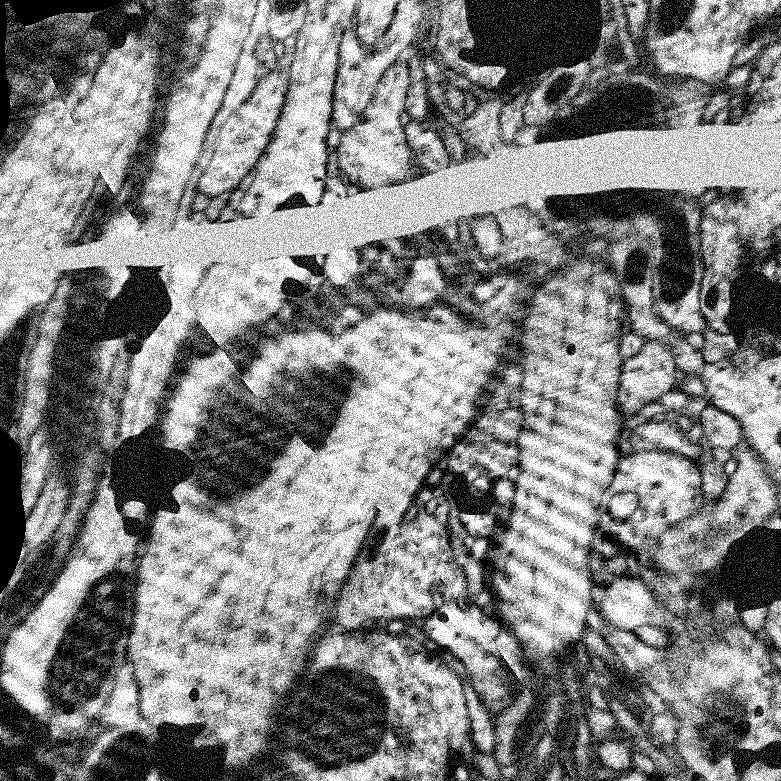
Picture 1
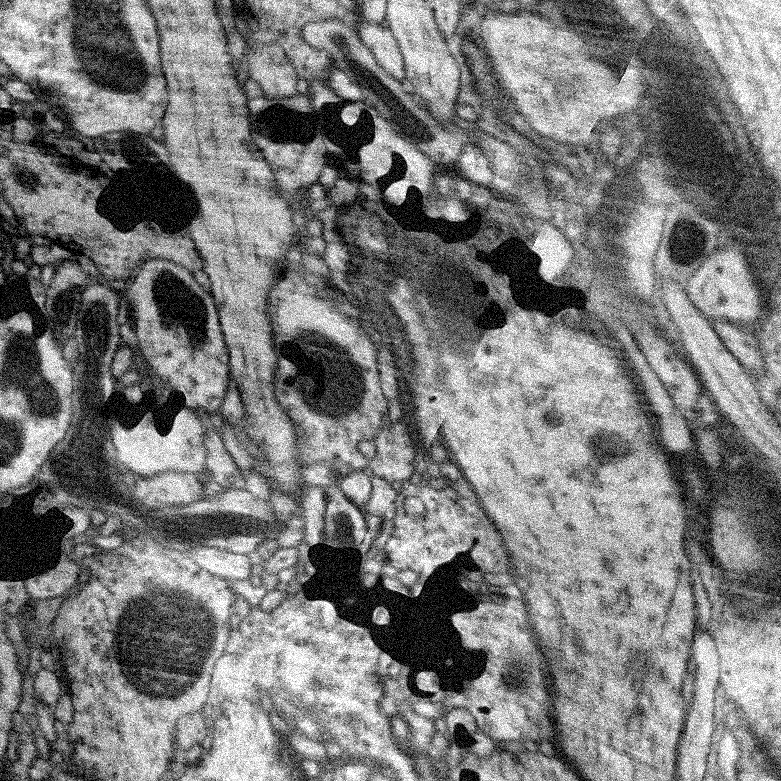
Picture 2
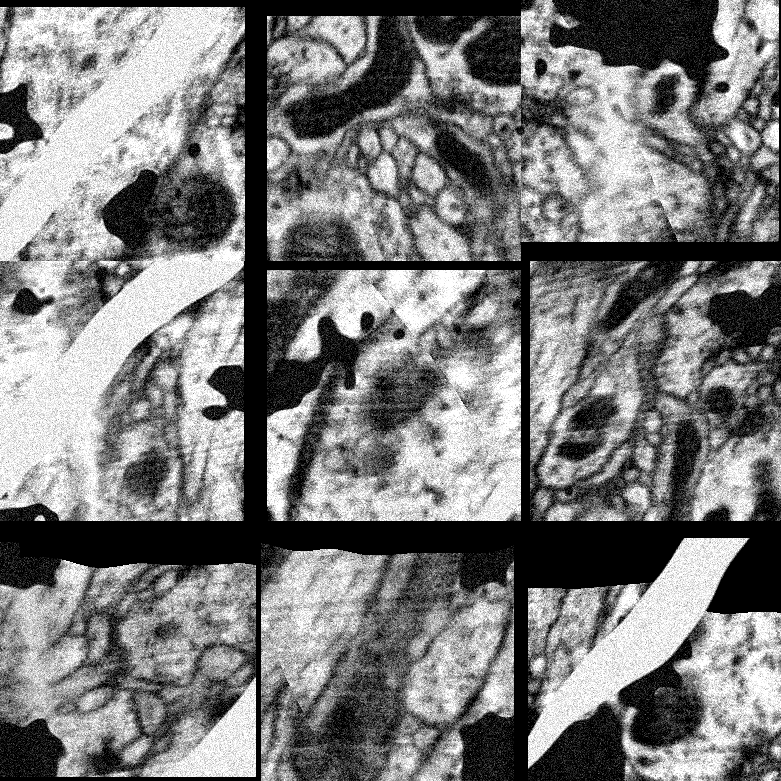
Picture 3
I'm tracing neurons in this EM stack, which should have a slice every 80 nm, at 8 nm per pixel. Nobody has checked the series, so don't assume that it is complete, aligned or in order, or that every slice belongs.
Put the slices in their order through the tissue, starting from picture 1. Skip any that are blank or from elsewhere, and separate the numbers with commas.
1, 3, 2

